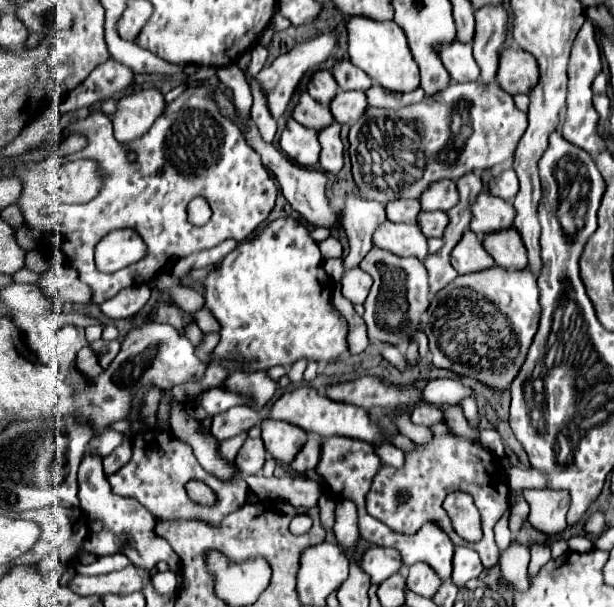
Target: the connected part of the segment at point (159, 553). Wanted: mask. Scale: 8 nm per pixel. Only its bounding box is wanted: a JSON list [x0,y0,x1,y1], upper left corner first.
[75,455,180,570]

